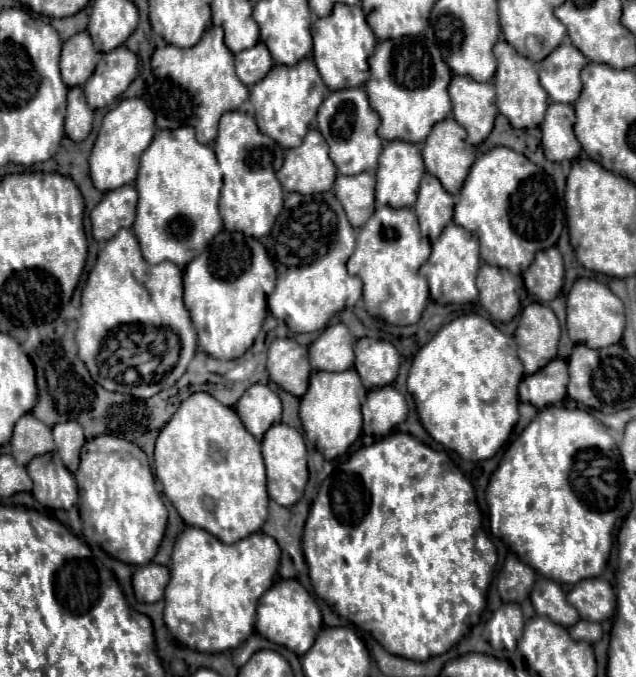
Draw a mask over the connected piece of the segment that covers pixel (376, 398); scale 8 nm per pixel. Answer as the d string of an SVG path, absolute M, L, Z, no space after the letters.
M393 386L371 390L362 406L363 433L375 438L387 436L407 418L407 402Z

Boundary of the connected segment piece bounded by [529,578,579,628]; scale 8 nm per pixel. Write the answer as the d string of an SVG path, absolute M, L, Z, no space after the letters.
M539 578L531 590L531 604L539 616L547 616L553 622L569 628L579 620L577 610L567 602L561 586L547 578Z

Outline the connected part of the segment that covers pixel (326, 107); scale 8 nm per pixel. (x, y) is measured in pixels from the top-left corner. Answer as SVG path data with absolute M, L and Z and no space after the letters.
M343 88L331 92L317 114L317 128L329 144L329 158L333 160L339 174L353 176L361 172L375 172L377 158L381 152L381 138L377 136L379 116L371 110L363 88Z

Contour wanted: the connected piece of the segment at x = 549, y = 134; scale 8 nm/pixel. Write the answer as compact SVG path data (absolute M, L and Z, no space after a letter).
M549 104L545 120L541 122L541 144L547 160L561 162L571 160L579 154L581 146L573 132L575 112L569 104Z

